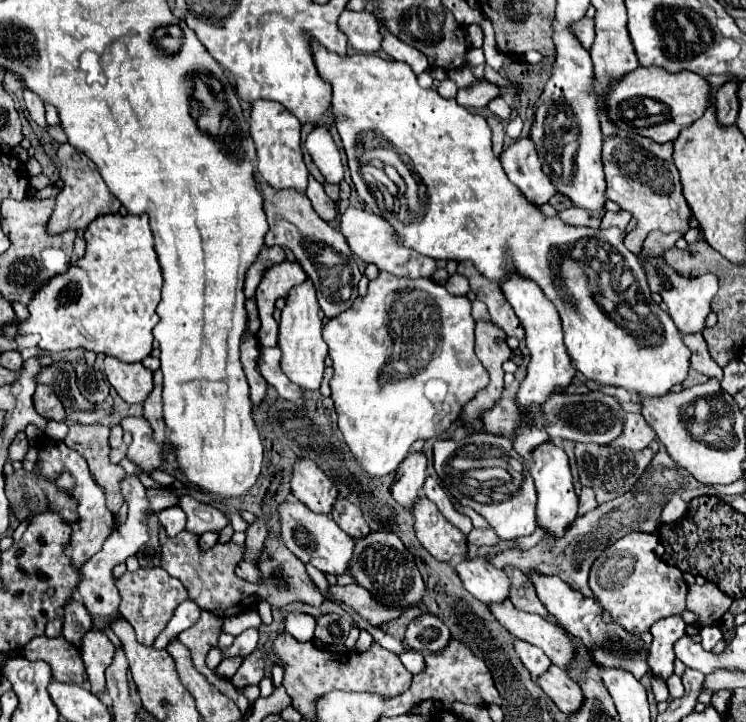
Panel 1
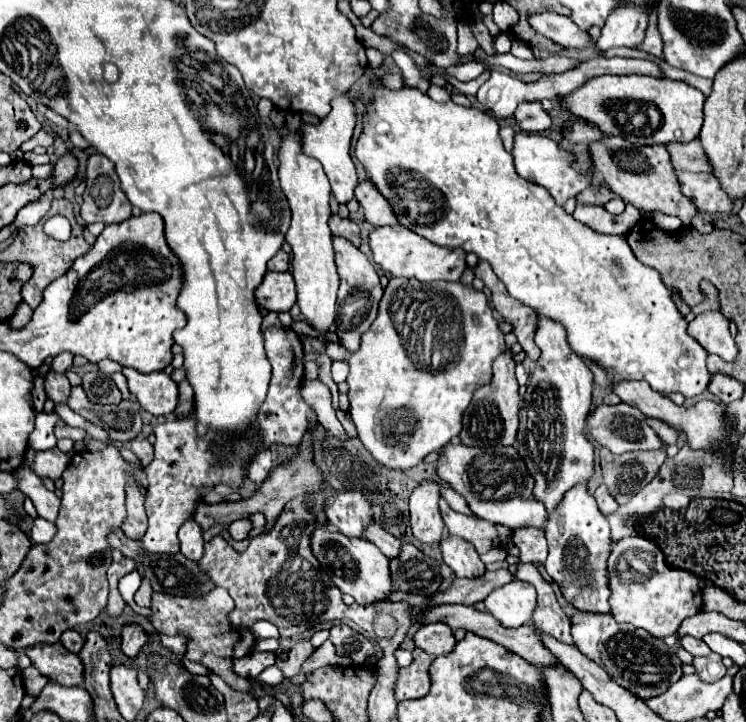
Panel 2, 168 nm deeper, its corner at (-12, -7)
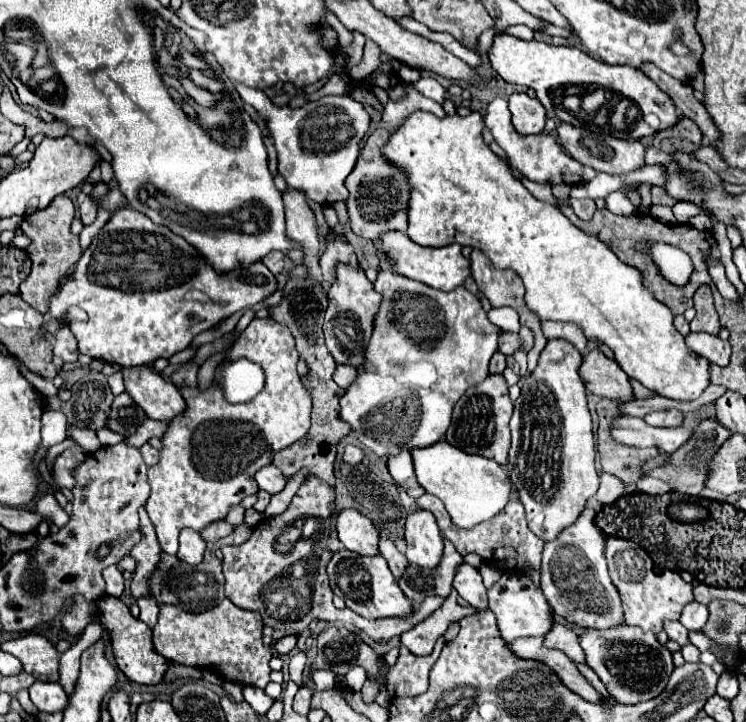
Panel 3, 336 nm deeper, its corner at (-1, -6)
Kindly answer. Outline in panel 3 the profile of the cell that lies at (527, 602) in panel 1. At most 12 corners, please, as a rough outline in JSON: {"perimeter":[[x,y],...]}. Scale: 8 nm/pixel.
{"perimeter":[[553,623],[545,647],[585,663],[579,637],[563,623]]}

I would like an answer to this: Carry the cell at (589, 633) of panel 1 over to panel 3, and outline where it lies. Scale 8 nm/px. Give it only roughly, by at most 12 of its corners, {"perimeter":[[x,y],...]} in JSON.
{"perimeter":[[585,629],[585,663],[617,703],[657,697],[673,671],[653,633]]}

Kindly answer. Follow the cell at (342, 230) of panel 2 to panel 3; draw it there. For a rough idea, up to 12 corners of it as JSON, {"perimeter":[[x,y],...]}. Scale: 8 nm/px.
{"perimeter":[[333,239],[321,255],[325,285],[333,283],[337,261],[357,267],[351,243]]}

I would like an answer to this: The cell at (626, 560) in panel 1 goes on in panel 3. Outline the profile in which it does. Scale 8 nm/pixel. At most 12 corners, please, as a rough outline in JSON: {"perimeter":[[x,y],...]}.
{"perimeter":[[607,537],[623,619],[659,633],[693,601],[691,583],[637,543]]}

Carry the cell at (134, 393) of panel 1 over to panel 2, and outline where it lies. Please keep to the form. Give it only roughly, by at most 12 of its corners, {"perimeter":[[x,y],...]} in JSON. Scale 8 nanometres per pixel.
{"perimeter":[[124,368],[130,392],[154,416],[178,404],[178,384],[164,372]]}

